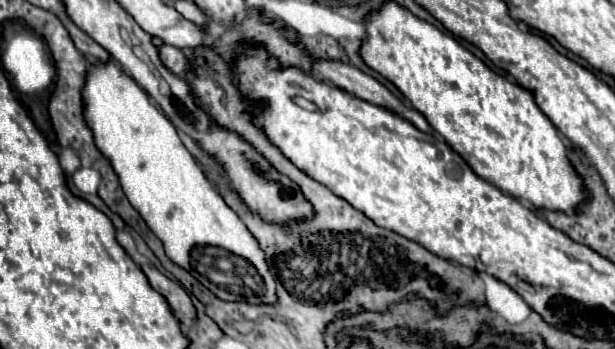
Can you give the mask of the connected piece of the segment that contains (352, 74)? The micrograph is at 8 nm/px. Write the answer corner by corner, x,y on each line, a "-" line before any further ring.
317,61
313,67
313,73
319,73
321,79
335,83
343,91
353,93
355,97
359,97
371,105
385,107
385,109
393,111
395,115
411,121
417,129
421,129
425,133
433,133
433,127
427,123
423,113
419,113
413,107
407,107
387,87
383,87
377,79
359,71
357,67
351,67
351,65
339,63
339,61

